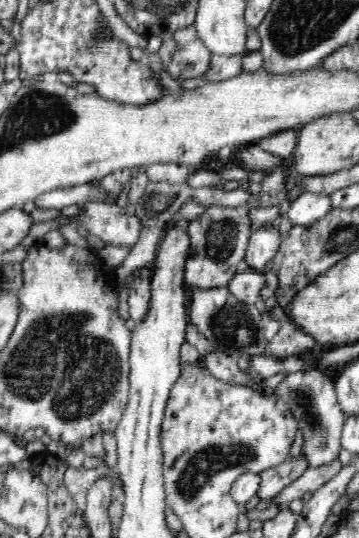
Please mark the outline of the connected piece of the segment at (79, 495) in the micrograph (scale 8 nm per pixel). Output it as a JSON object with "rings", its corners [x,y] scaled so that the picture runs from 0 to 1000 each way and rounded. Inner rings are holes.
{"rings":[[[295,866],[240,872],[234,868],[212,872],[189,868],[178,879],[175,898],[195,913],[217,946],[228,952],[242,944],[242,918],[259,896],[298,879]]]}

